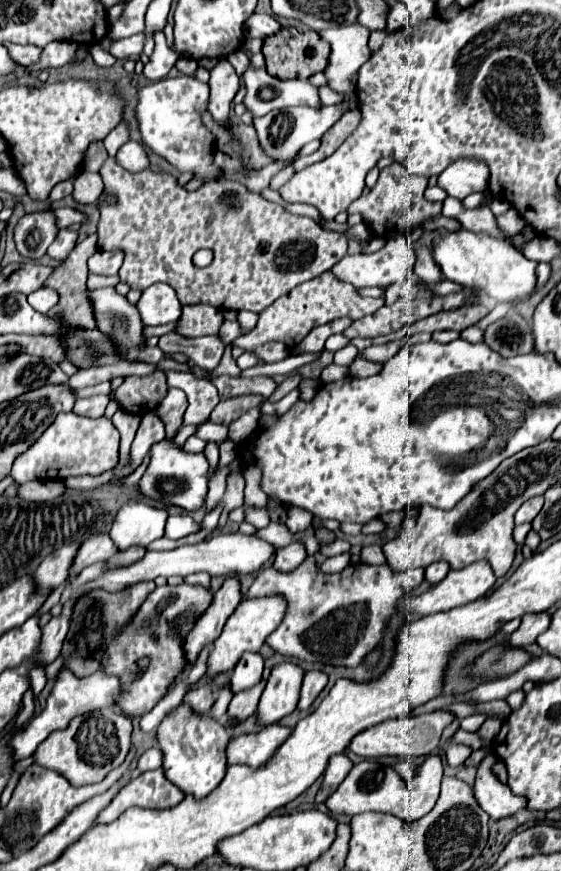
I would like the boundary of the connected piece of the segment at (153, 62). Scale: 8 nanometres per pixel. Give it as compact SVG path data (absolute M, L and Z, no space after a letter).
M158 31L154 35L154 41L156 41L156 47L154 47L154 53L150 55L148 63L144 65L144 77L150 79L150 81L160 81L170 73L170 69L174 67L178 55L168 49L162 31Z

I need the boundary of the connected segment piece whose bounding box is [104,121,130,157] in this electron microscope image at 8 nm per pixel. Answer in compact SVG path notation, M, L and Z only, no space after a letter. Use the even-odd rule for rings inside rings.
M122 121L122 123L104 139L104 147L106 147L106 151L108 151L108 157L114 157L114 155L116 155L116 151L128 141L128 135L130 135L128 123Z

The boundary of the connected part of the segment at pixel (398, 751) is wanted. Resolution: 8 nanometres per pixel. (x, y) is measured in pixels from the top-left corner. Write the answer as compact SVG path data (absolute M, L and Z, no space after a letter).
M432 711L432 713L424 713L418 715L416 721L414 719L390 719L384 721L382 725L374 725L370 727L366 733L360 733L358 737L354 737L354 741L350 743L350 751L354 751L360 757L420 757L420 755L430 755L432 751L436 751L440 735L442 735L442 725L446 725L446 721L450 721L450 717L454 717L452 713L446 711Z

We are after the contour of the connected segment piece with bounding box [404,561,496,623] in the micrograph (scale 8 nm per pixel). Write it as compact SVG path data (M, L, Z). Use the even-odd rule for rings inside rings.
M476 561L460 571L450 571L444 581L432 585L428 591L424 591L422 595L418 597L412 597L406 601L406 609L404 609L404 619L406 623L414 621L414 619L420 619L420 617L426 617L426 615L432 615L432 613L440 613L440 611L448 611L448 609L454 609L454 607L460 607L460 605L466 605L466 603L472 603L480 597L484 597L492 585L494 585L496 577L490 569L490 565L486 561Z

